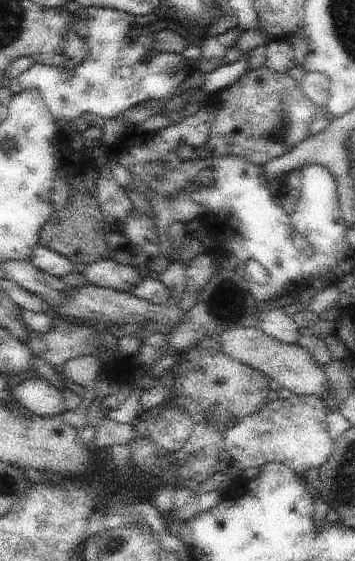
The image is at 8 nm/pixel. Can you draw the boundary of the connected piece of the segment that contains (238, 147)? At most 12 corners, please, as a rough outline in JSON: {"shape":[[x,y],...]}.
{"shape":[[266,65],[215,97],[210,155],[261,168],[310,137],[317,105]]}

